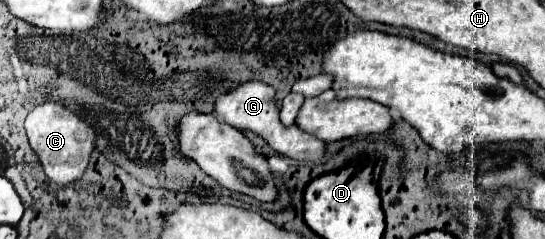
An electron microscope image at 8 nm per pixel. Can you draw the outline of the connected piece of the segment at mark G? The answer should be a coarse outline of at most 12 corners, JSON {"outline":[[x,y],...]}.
{"outline":[[244,82],[214,112],[274,152],[316,164],[326,144],[282,126],[274,88]]}

